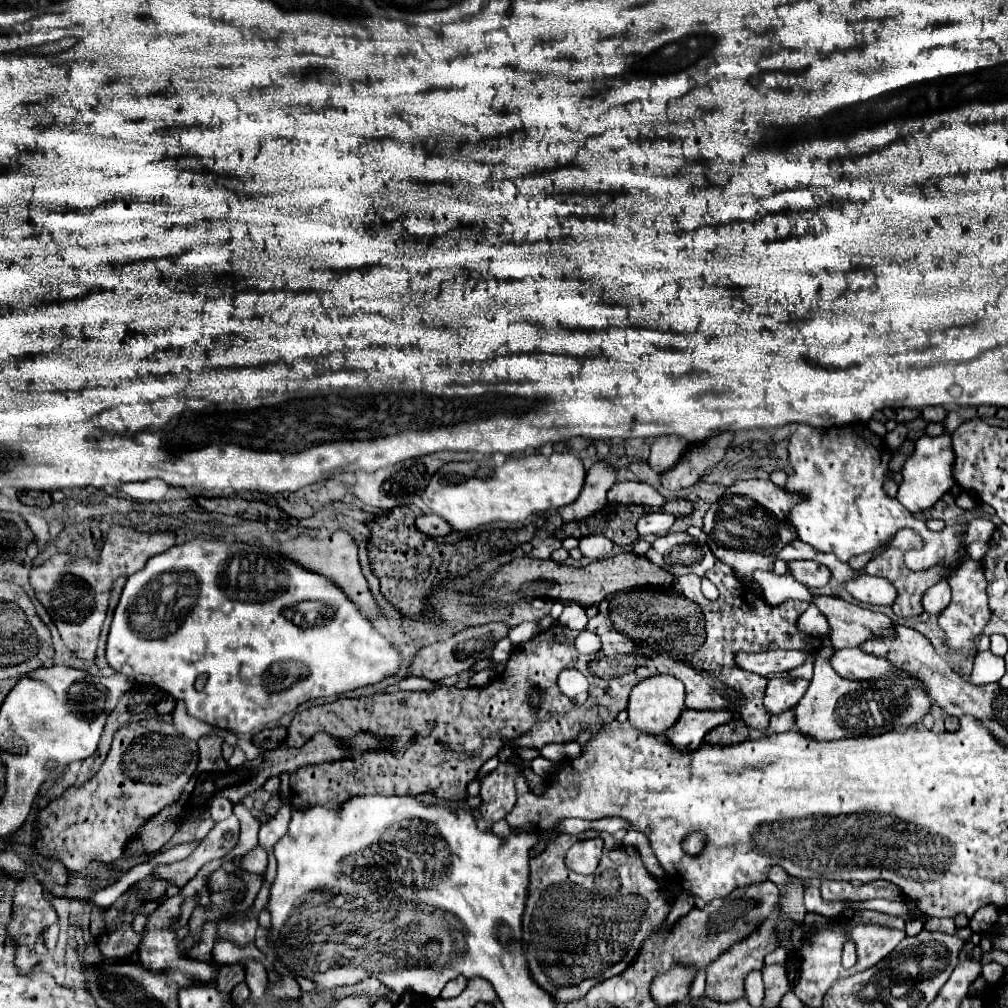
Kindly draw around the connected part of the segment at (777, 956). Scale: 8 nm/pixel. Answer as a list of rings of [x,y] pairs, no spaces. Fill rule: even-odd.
[[[778,948],[765,957],[765,966],[771,964],[783,964],[787,961],[790,951],[783,948]]]

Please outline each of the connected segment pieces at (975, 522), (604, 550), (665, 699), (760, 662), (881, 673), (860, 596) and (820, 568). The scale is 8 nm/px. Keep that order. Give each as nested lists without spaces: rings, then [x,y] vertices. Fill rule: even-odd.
[[[975,518],[969,522],[969,528],[965,532],[965,544],[971,544],[975,540],[989,542],[995,532],[995,524],[985,518]]]
[[[583,536],[579,538],[579,550],[591,560],[601,560],[613,554],[613,542],[605,536]]]
[[[657,674],[651,678],[641,680],[633,690],[631,690],[631,698],[627,704],[627,714],[629,714],[629,724],[643,732],[643,734],[653,734],[659,736],[665,730],[669,730],[677,718],[681,716],[685,708],[685,688],[683,682],[677,680],[675,676],[667,676],[667,674]]]
[[[769,650],[769,652],[761,652],[761,654],[747,654],[747,652],[739,652],[737,654],[737,664],[743,670],[761,674],[761,676],[777,676],[783,672],[789,672],[801,664],[805,664],[807,660],[815,660],[817,652],[801,652],[801,650]]]
[[[859,648],[833,650],[829,664],[835,668],[835,672],[839,672],[839,676],[851,680],[879,680],[893,674],[893,666],[889,660],[863,654]]]
[[[861,574],[851,584],[845,586],[853,598],[865,604],[879,604],[879,606],[893,606],[897,600],[897,588],[879,576]]]
[[[797,560],[797,562],[789,562],[789,570],[795,576],[795,580],[799,580],[801,584],[805,584],[807,588],[821,588],[829,582],[831,572],[827,566],[813,562],[813,560]]]

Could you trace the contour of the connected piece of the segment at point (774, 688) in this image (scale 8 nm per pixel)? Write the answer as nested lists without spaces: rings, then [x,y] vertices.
[[[791,676],[771,678],[765,690],[765,708],[771,714],[779,714],[787,708],[795,708],[795,704],[805,694],[805,690],[807,690],[805,680],[799,682],[799,678],[791,678]]]

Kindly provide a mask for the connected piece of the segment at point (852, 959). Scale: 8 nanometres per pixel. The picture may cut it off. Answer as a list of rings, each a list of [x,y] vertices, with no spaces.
[[[848,940],[842,952],[842,964],[845,968],[851,968],[857,961],[855,944]]]

